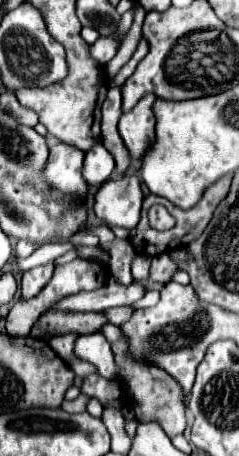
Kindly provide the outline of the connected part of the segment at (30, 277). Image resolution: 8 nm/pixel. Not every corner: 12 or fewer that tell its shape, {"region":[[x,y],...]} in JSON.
{"region":[[54,264],[22,274],[22,300],[38,296],[50,282]]}

